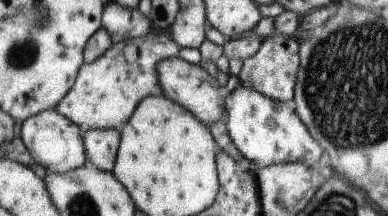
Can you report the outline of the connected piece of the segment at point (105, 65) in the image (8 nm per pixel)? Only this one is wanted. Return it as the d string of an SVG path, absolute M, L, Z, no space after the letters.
M154 29L142 38L128 39L114 44L105 55L82 67L76 85L55 109L72 119L82 132L114 129L121 132L141 103L149 97L166 96L158 71L166 59L180 57L180 45L171 35L160 35Z

